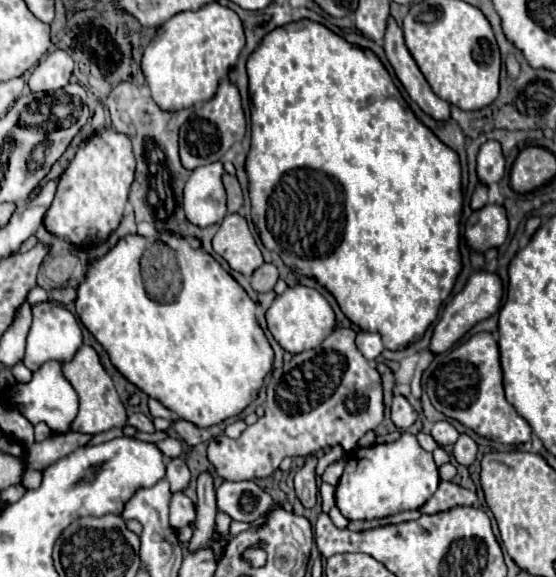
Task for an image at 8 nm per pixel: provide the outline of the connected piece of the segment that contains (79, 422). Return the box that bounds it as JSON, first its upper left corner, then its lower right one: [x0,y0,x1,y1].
[62,344,126,434]

